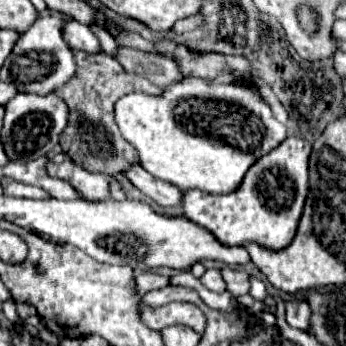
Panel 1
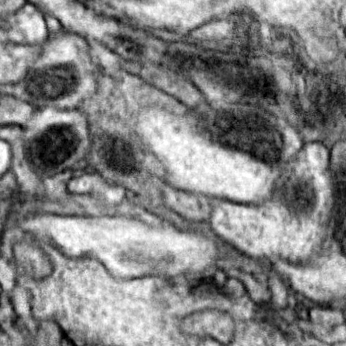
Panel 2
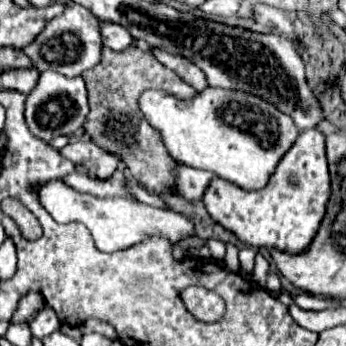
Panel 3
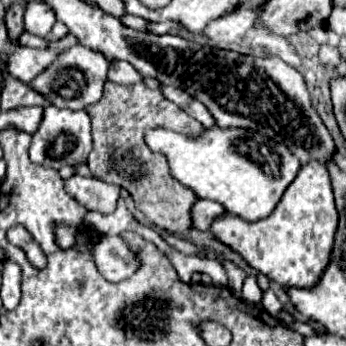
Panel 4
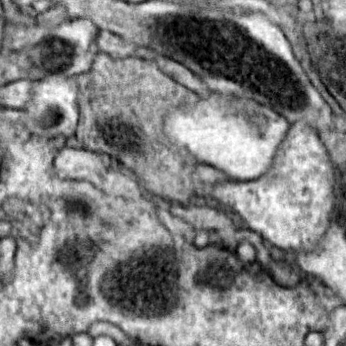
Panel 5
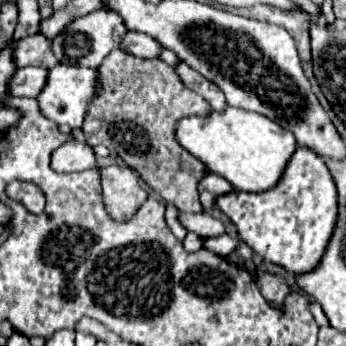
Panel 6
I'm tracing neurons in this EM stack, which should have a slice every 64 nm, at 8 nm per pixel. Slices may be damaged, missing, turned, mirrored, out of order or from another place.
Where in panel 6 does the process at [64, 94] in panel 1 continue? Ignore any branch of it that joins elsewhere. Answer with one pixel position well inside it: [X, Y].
[139, 103]

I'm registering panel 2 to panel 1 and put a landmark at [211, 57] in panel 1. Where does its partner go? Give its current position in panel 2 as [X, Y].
[225, 66]

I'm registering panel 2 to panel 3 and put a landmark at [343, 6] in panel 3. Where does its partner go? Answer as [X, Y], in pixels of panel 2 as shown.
[339, 18]

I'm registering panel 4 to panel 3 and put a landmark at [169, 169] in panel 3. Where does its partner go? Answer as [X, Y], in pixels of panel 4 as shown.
[171, 200]

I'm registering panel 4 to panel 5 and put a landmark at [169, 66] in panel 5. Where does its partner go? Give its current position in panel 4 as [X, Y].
[186, 101]

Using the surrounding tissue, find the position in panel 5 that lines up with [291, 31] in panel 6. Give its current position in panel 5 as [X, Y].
[276, 17]

